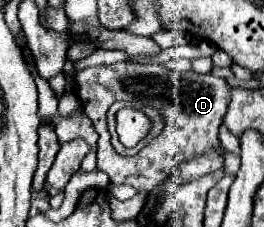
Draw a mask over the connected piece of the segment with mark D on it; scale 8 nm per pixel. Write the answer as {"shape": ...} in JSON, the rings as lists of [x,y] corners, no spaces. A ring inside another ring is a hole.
{"shape":[[[116,62],[116,64],[100,64],[100,66],[88,66],[76,74],[76,92],[80,102],[84,102],[84,112],[92,120],[96,132],[100,134],[98,140],[98,170],[106,172],[112,184],[130,184],[138,192],[152,192],[174,166],[178,166],[182,160],[190,160],[196,154],[208,152],[208,150],[220,150],[222,144],[218,140],[218,126],[222,124],[222,118],[230,104],[230,86],[224,78],[218,76],[202,76],[196,72],[172,72],[162,64],[136,64],[136,62]],[[140,94],[140,102],[148,102],[150,106],[158,108],[160,114],[166,120],[166,128],[160,136],[156,136],[146,148],[142,148],[136,156],[126,158],[114,152],[110,144],[110,134],[106,130],[106,110],[116,100],[134,100]]]}

